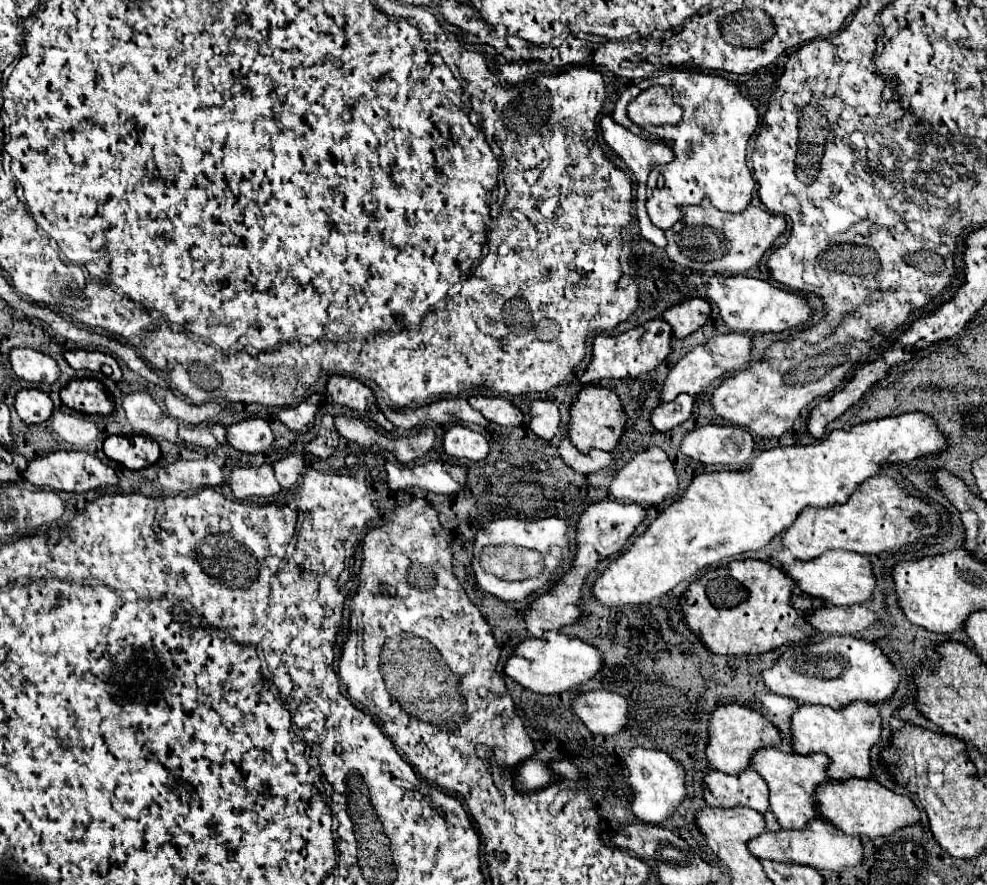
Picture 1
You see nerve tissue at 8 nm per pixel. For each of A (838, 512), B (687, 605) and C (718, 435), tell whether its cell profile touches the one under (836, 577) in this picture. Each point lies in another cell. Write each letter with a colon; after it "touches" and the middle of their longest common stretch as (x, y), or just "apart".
A: touches (831, 550)
B: touches (790, 578)
C: apart

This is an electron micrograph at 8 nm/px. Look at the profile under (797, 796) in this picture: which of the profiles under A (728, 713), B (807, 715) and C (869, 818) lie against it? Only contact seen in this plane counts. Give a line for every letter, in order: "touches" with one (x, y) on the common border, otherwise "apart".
A: touches (758, 750)
B: touches (814, 753)
C: touches (815, 798)

